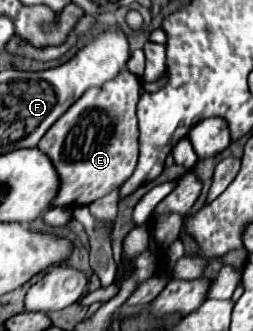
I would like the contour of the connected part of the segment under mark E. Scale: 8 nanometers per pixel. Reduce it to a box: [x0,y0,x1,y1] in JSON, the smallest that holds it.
[38,68,142,206]

